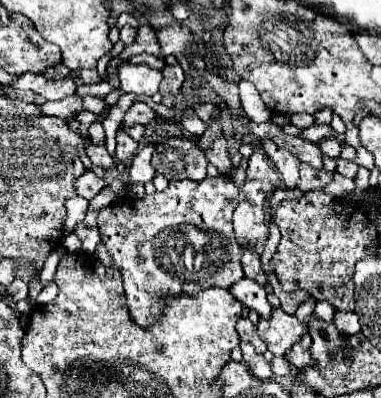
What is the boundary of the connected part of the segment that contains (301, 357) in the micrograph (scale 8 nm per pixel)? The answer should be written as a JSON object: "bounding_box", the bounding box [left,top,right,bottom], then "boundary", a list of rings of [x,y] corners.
{"bounding_box":[287,334,315,368],"boundary":[[[309,334],[303,336],[303,340],[301,340],[299,344],[295,344],[295,346],[287,352],[289,362],[291,362],[293,366],[297,366],[297,368],[303,368],[303,366],[315,366],[315,358],[311,356],[311,350],[309,350],[311,344],[313,344],[311,336],[309,336]]]}

